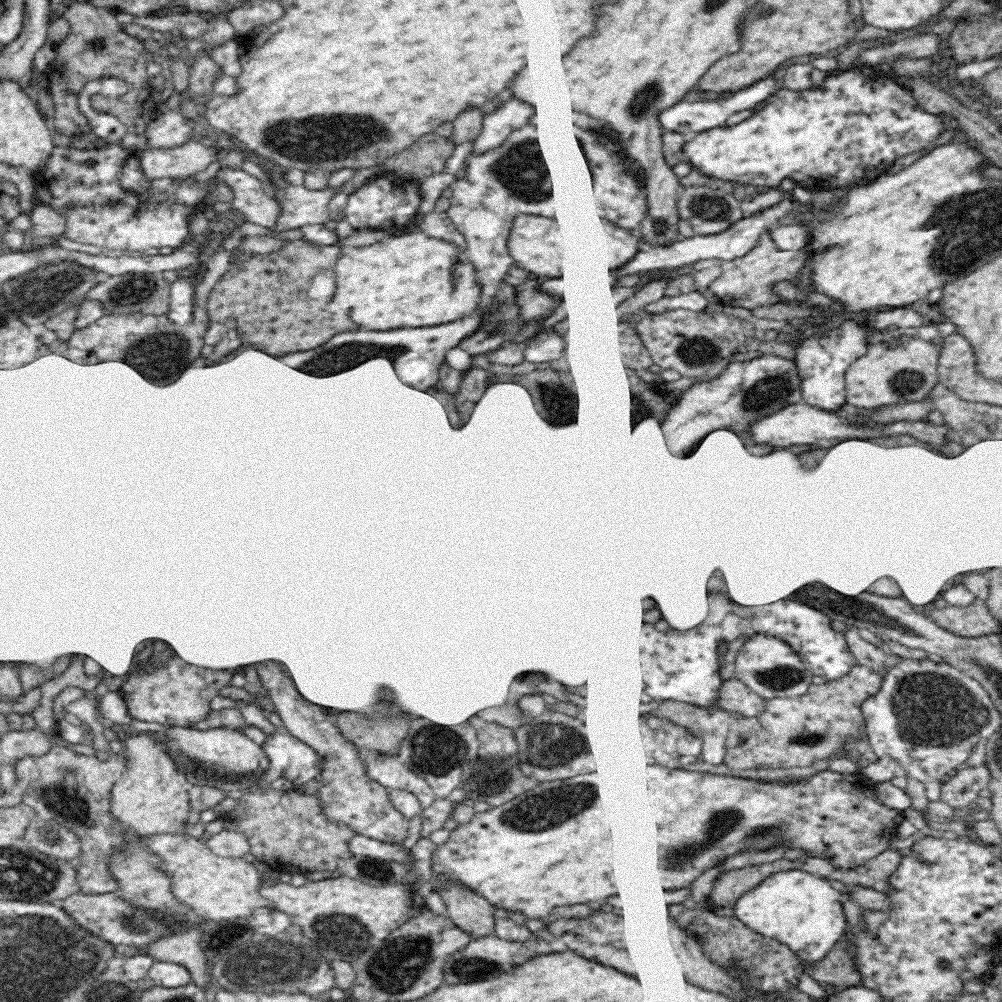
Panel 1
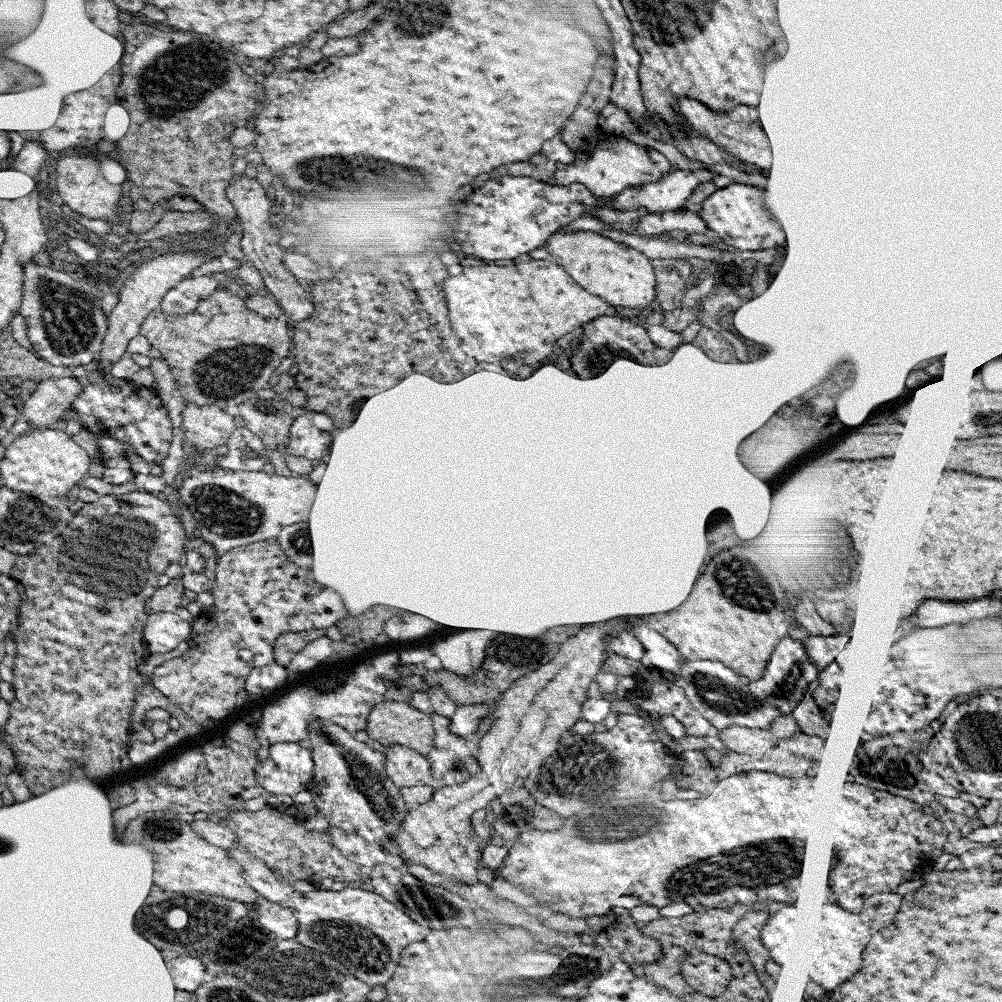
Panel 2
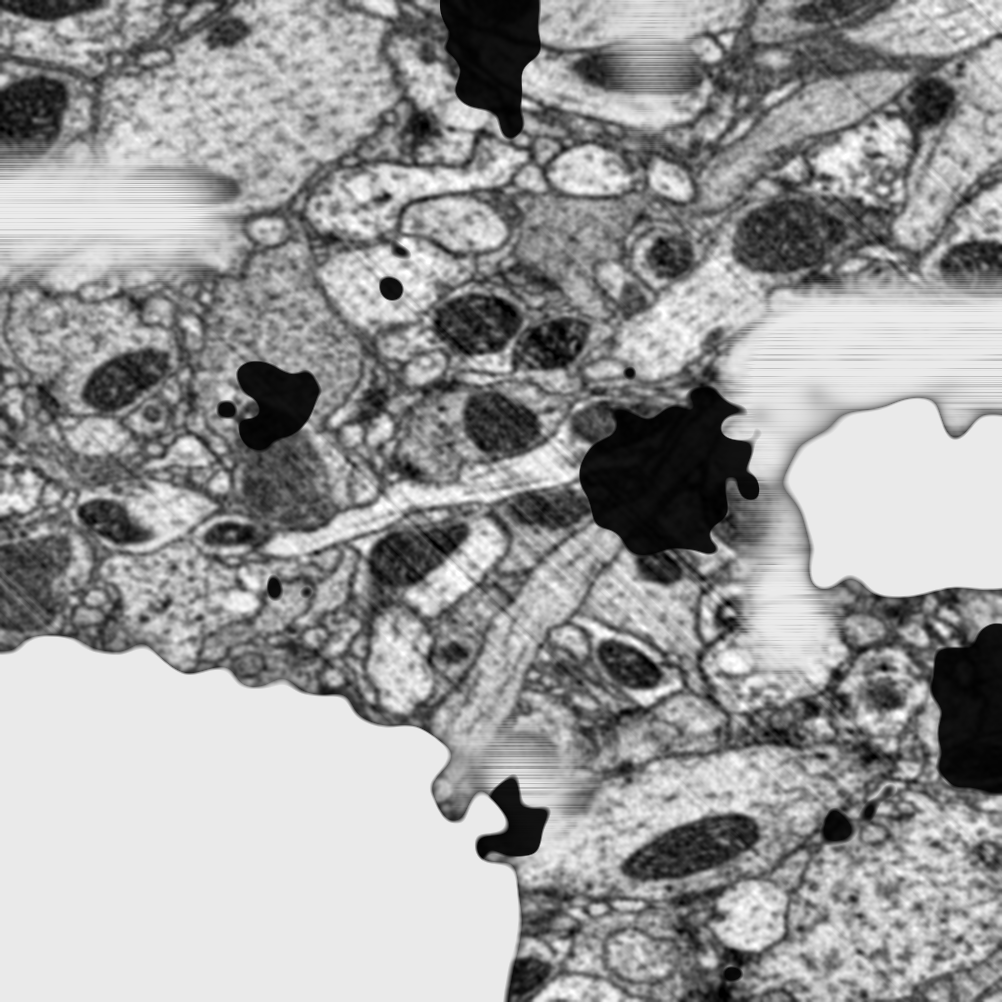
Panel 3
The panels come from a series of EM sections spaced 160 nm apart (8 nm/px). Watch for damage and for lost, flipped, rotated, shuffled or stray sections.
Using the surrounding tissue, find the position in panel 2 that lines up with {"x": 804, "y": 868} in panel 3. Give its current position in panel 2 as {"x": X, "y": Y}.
{"x": 888, "y": 907}

